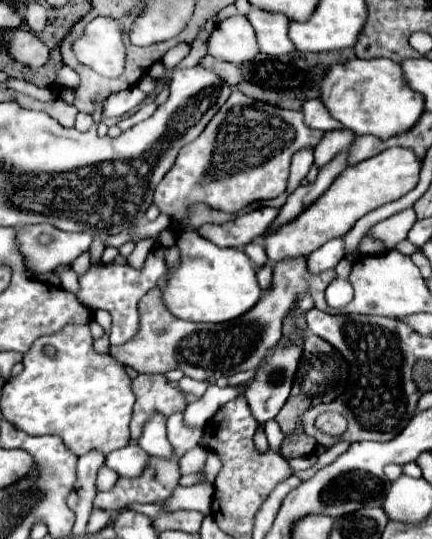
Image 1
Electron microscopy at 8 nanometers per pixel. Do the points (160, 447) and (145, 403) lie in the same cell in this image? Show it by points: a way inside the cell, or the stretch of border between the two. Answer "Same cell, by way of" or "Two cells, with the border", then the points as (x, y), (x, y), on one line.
Two cells, with the border (137, 441), (141, 437), (144, 425), (149, 421), (149, 418), (152, 418), (154, 415), (160, 414), (161, 416), (165, 417), (165, 420), (167, 420)

